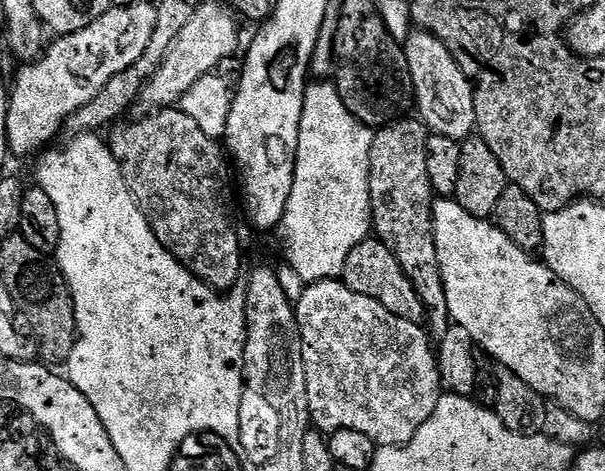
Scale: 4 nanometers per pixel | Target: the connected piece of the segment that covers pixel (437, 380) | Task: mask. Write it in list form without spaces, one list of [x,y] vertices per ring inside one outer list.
[[[338,279],[320,280],[305,290],[296,299],[294,316],[298,322],[298,340],[302,343],[311,424],[322,433],[340,429],[368,433],[378,447],[406,446],[416,437],[420,425],[432,417],[432,409],[436,409],[439,397],[444,394],[431,336],[419,324],[388,313],[384,305],[348,289]]]

